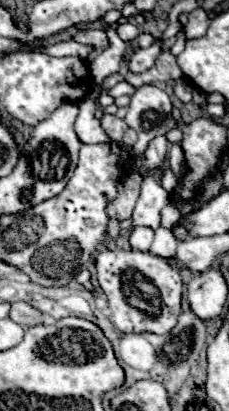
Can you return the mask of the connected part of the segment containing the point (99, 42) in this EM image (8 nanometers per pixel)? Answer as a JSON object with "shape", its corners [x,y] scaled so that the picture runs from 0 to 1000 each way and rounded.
{"shape":[[[367,71],[367,75],[341,75],[323,85],[323,100],[402,114],[402,129],[376,139],[384,153],[402,153],[454,119],[480,114],[480,100],[463,90],[463,75],[445,75],[445,71]]]}

